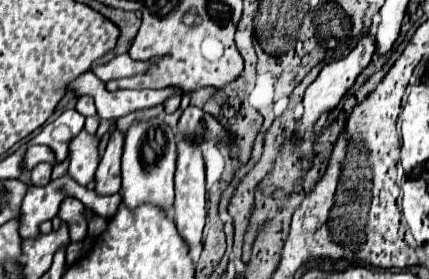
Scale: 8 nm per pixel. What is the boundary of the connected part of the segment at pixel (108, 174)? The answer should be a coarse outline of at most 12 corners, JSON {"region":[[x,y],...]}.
{"region":[[113,130],[87,185],[97,194],[121,190],[121,154],[125,134]]}

